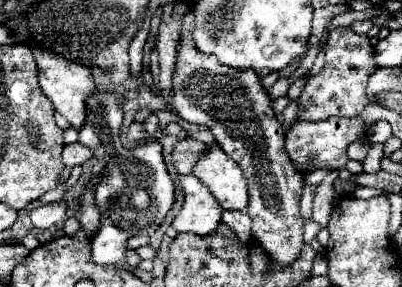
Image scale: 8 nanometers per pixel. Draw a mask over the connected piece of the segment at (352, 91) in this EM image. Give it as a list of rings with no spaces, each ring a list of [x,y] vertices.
[[[335,28],[327,36],[325,66],[323,70],[311,78],[311,86],[305,86],[297,104],[299,104],[299,120],[303,122],[321,122],[335,114],[341,116],[357,116],[367,106],[367,80],[375,72],[375,50],[369,42],[367,34],[357,34],[351,28]]]

